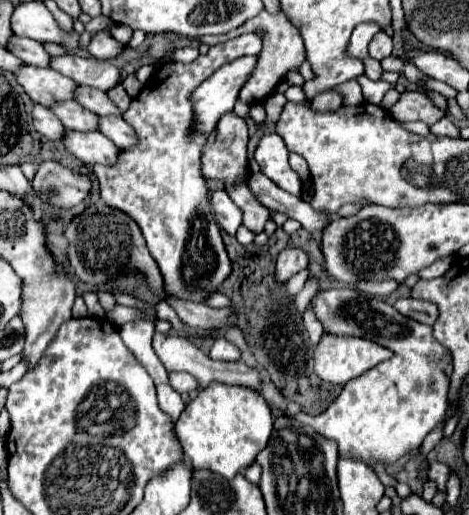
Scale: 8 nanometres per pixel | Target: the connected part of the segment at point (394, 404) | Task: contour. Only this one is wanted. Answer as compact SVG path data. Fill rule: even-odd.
M356 288L320 290L312 298L310 308L322 322L326 334L372 340L392 348L394 358L378 364L364 376L350 380L336 398L336 404L332 402L322 414L296 414L290 418L312 426L320 436L334 440L342 458L364 462L370 468L374 464L396 464L402 456L420 448L422 440L446 418L452 376L450 352L434 340L430 326L402 316L384 300L366 298L366 294ZM348 304L350 310L346 310Z

